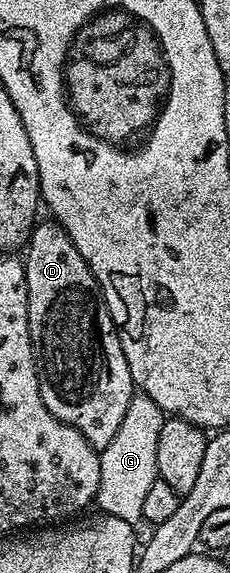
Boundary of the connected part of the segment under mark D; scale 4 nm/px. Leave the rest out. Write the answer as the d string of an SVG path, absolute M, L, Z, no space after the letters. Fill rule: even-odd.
M53 218L44 219L35 222L24 247L28 329L38 365L40 397L48 405L48 413L75 427L96 449L103 449L120 429L136 388L92 269L64 228Z

